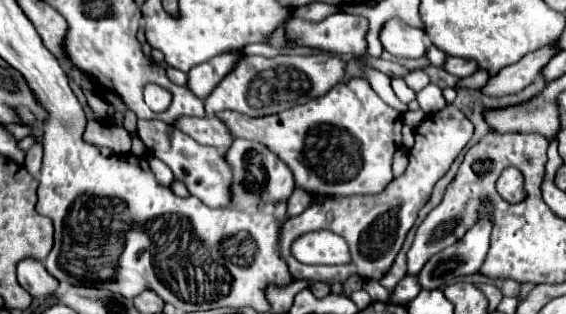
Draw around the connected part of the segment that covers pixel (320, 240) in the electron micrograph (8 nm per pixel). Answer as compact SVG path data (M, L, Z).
M324 229L297 238L292 244L292 254L306 264L346 264L351 260L346 241Z

